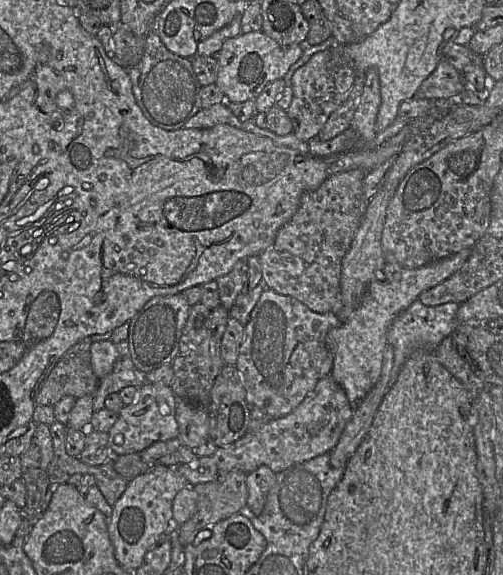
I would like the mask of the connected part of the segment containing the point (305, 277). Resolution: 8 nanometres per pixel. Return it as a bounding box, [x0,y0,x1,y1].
[259,169,367,313]

